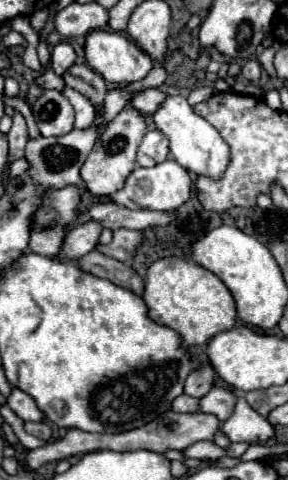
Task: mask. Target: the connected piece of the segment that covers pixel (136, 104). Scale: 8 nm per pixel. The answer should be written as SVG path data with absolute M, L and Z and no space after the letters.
M143 89L143 91L135 93L129 103L131 103L131 107L137 109L139 113L143 113L143 115L153 115L165 97L167 97L167 95L161 93L161 91L157 91L157 89Z

